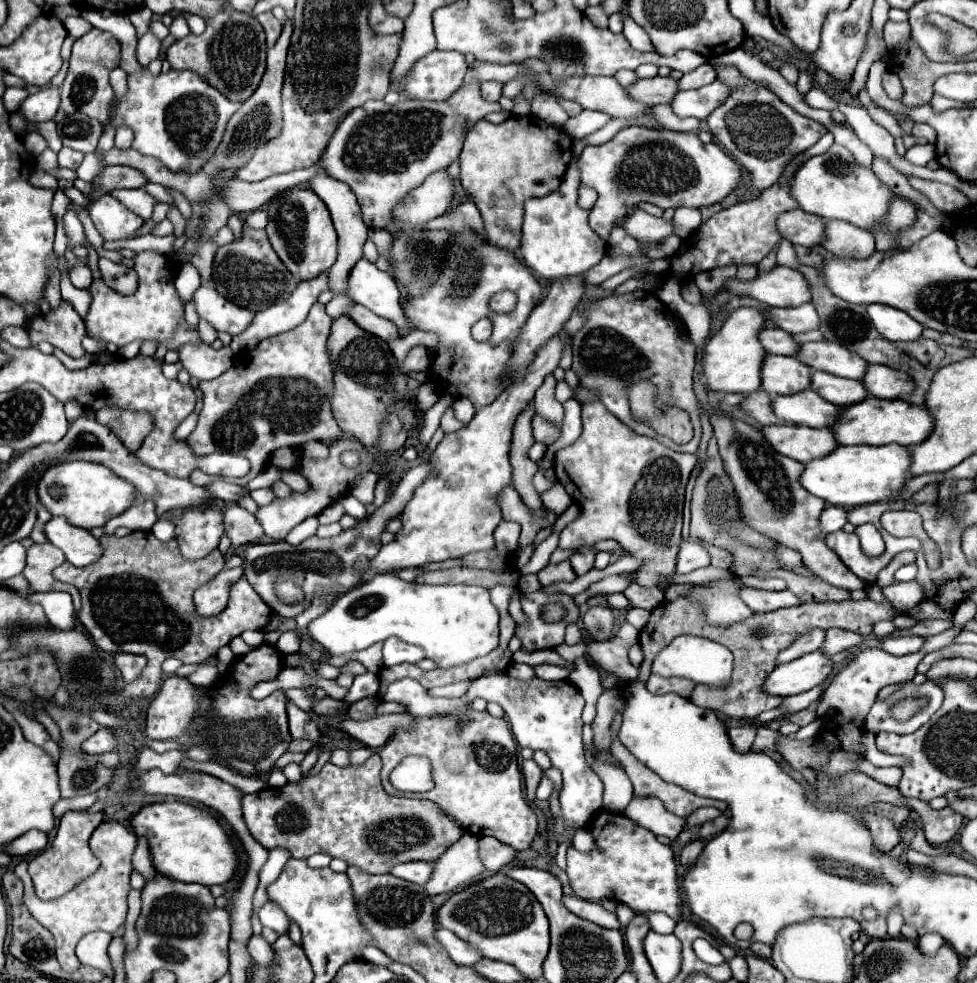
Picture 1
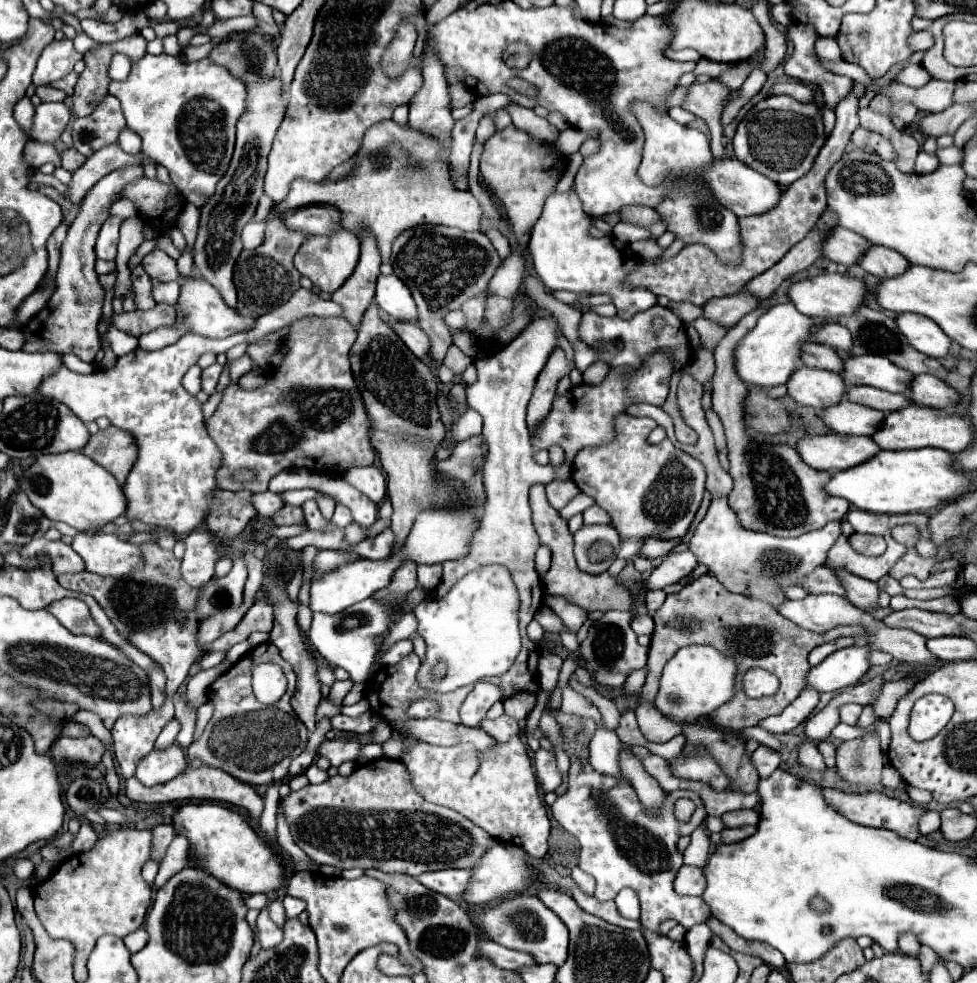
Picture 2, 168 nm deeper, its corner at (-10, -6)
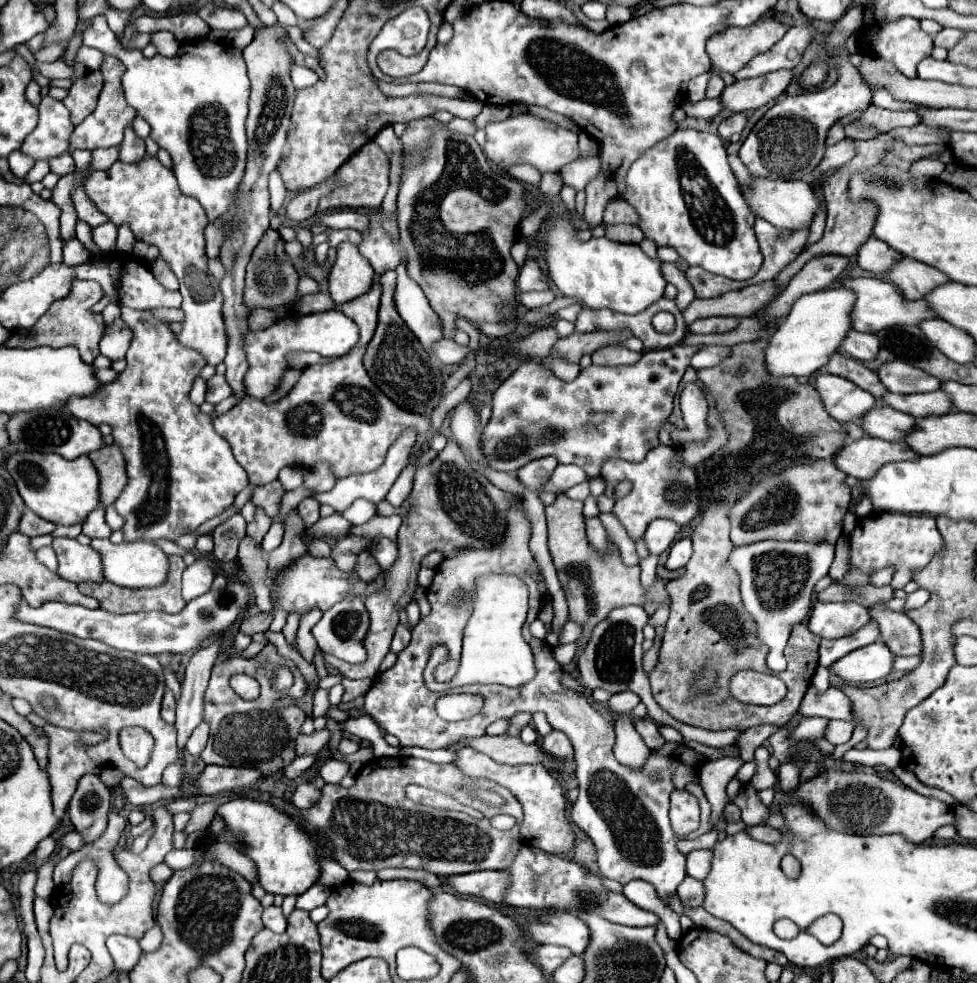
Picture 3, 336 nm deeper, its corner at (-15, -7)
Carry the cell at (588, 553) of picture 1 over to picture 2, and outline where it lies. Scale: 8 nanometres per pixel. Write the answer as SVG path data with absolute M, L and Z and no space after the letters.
M584 525L574 533L574 555L580 571L604 573L618 557L620 537L610 525Z

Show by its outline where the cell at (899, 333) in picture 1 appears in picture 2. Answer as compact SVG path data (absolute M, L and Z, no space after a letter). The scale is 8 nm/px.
M896 315L898 329L902 329L902 335L908 339L908 343L928 357L944 357L948 353L948 335L942 333L942 329L926 319L924 315Z

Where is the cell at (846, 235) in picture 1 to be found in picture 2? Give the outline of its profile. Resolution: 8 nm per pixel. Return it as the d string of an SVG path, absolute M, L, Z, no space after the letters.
M870 245L864 255L858 259L858 265L868 271L870 275L876 277L894 277L904 273L910 263L906 259L902 259L902 255L894 249L886 249L882 245Z

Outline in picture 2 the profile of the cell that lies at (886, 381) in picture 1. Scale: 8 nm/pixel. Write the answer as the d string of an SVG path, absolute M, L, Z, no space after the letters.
M916 375L910 383L910 401L924 407L944 409L958 401L958 393L934 375Z

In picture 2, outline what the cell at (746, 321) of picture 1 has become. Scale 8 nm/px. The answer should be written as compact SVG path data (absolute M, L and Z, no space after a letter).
M782 303L770 307L764 315L760 315L756 327L740 339L734 349L734 367L736 375L748 385L756 385L762 389L770 389L776 385L784 385L790 373L800 363L800 345L808 341L814 329L814 319L798 313L792 303Z

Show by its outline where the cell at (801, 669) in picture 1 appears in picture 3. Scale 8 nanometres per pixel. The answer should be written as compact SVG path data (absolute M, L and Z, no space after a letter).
M875 642L837 660L831 670L845 682L877 682L891 674L895 654L883 642Z

